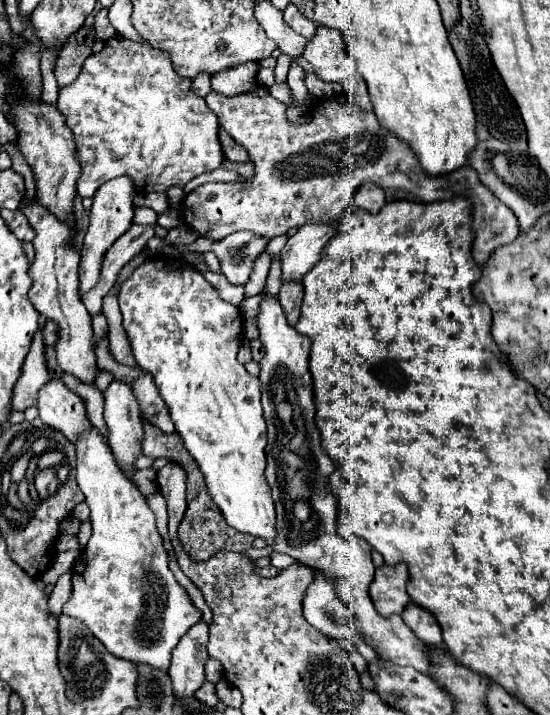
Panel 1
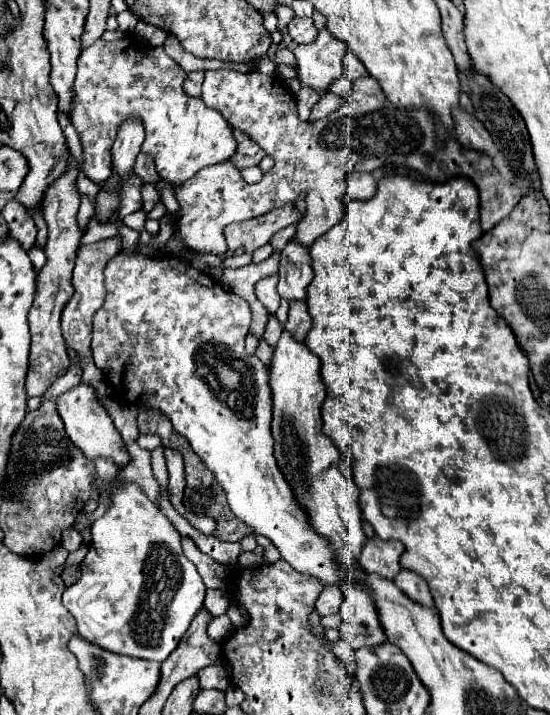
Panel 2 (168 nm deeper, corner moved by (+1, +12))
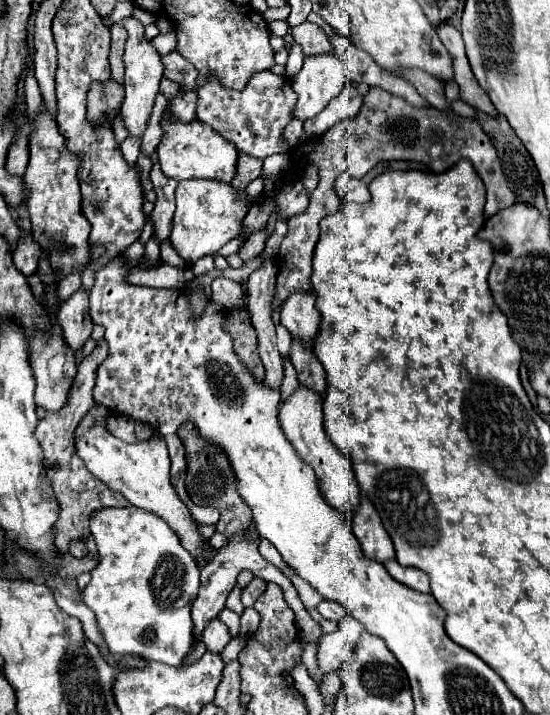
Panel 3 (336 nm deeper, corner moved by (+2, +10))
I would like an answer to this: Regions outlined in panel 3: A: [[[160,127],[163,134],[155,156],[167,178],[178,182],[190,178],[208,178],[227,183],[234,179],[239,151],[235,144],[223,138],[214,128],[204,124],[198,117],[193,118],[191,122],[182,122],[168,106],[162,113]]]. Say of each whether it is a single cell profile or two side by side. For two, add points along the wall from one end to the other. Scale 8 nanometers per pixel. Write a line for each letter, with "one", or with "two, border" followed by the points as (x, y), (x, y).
A: one

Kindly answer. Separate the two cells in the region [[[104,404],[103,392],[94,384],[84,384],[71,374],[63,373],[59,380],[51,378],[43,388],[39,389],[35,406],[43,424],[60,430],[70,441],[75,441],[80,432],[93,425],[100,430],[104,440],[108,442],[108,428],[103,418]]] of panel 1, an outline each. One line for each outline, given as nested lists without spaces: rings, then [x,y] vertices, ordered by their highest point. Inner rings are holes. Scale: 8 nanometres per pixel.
[[[63,373],[60,379],[69,390],[84,399],[88,420],[90,420],[91,425],[100,430],[104,440],[108,442],[108,428],[106,428],[103,418],[105,404],[103,392],[99,391],[94,384],[84,384],[71,374]]]
[[[51,378],[47,384],[44,384],[43,388],[39,389],[35,406],[38,410],[38,417],[43,424],[55,428],[55,430],[60,430],[68,440],[75,441],[76,436],[91,425],[86,416],[87,411],[84,402],[84,399],[67,388],[63,380]]]

